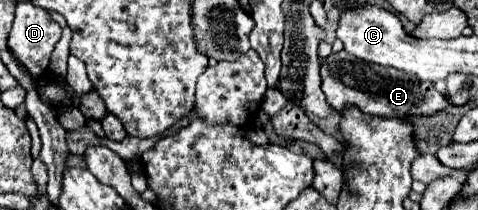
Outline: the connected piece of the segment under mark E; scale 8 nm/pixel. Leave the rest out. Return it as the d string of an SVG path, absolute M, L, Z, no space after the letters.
M339 51L323 59L321 89L327 97L327 103L339 113L345 111L345 107L357 107L367 115L405 119L417 115L435 115L447 107L447 99L433 87L431 81L421 81L411 73L401 73L393 67L365 63L347 51Z

